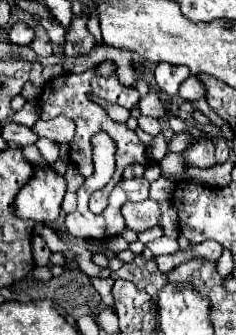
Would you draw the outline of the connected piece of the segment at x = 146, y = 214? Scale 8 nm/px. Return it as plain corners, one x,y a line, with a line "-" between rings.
145,199
141,203
125,203
125,207
121,211
123,211
125,225
137,233
157,227
159,219
161,219
159,203
153,199

